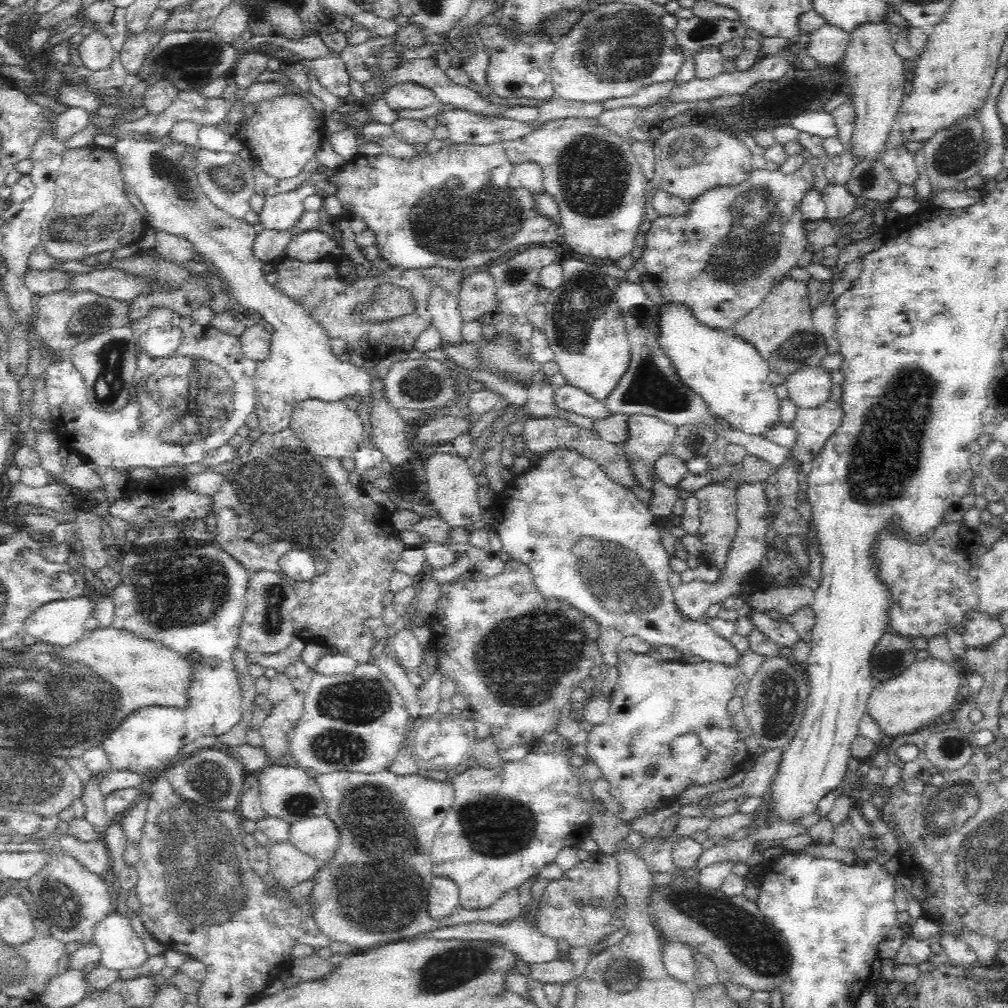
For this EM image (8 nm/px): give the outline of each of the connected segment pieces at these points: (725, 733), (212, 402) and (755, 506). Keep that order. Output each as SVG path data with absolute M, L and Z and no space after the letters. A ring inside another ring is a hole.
M750 648L742 652L743 664L740 670L728 669L720 662L696 663L680 662L678 660L660 660L644 653L631 653L626 651L620 654L617 668L619 677L617 684L609 696L609 713L598 725L589 730L587 740L587 754L597 764L602 772L602 777L609 783L610 798L617 806L618 813L614 814L626 825L634 820L643 818L649 814L656 814L658 810L664 810L672 806L678 800L678 795L686 792L692 786L704 786L723 780L734 775L740 770L742 762L749 756L748 747L744 739L740 737L734 720L728 713L728 701L735 696L735 685L739 681L748 682L763 656ZM686 732L694 732L700 737L700 744L708 750L708 756L702 764L694 764L694 768L680 768L672 764L670 758L670 742Z
M178 315L178 328L181 329L182 338L175 355L168 358L150 358L138 348L138 370L134 374L131 400L126 408L118 412L105 413L88 408L84 378L73 366L70 350L62 352L60 360L48 368L44 384L49 420L53 423L59 443L66 446L70 453L76 452L88 463L117 471L139 466L157 469L200 464L214 450L228 444L240 430L240 426L244 426L246 418L255 412L253 377L257 364L246 357L238 337L215 327L199 326L190 315Z
M760 483L739 484L736 491L738 530L727 555L727 561L714 582L693 580L682 583L673 590L674 609L682 619L696 622L701 621L706 611L714 604L721 604L730 596L739 595L743 590L748 574L754 571L760 562L766 560L766 547L764 546L764 535L766 534L766 495Z

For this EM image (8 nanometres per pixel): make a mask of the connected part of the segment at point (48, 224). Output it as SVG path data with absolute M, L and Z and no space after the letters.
M92 144L65 150L55 185L53 207L41 224L40 243L58 261L80 261L95 252L138 244L151 227L124 192L123 169L112 147Z

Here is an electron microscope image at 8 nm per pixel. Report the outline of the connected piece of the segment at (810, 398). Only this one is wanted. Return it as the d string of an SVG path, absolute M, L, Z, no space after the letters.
M821 365L802 368L788 378L789 400L799 409L822 406L832 392L832 377Z

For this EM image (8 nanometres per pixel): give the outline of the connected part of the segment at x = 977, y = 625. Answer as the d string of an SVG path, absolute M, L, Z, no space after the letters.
M976 613L963 630L964 644L967 649L987 651L993 642L1004 636L1005 627L998 619L980 616L980 613Z

